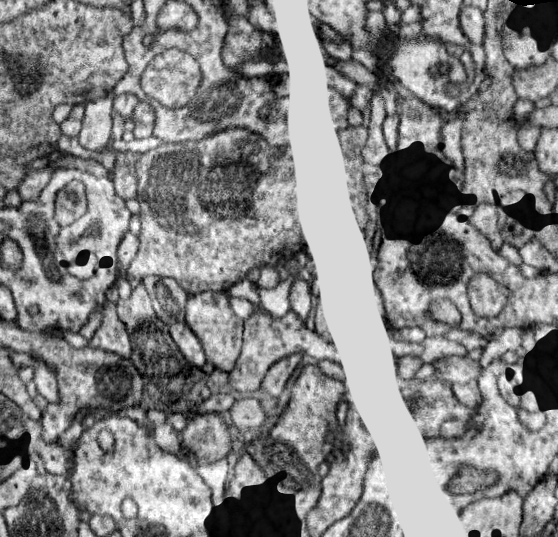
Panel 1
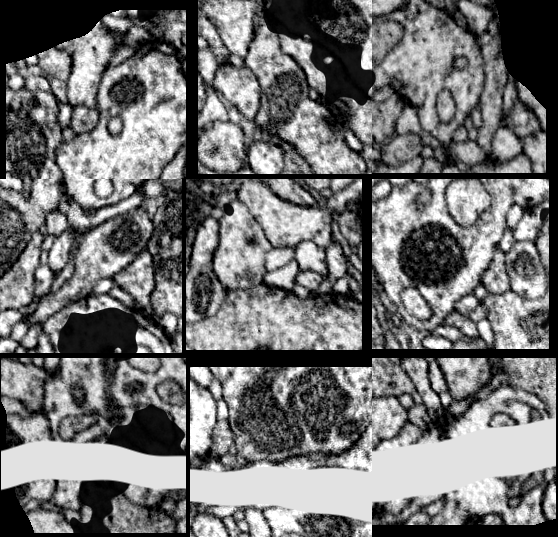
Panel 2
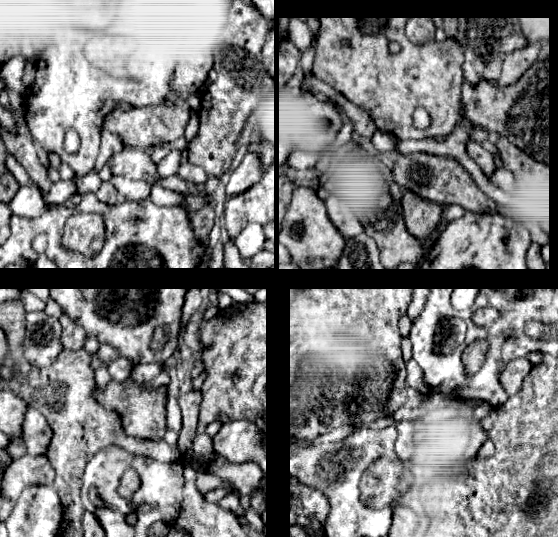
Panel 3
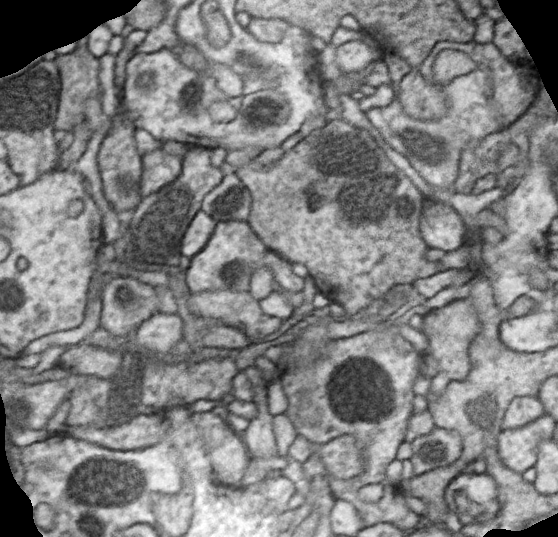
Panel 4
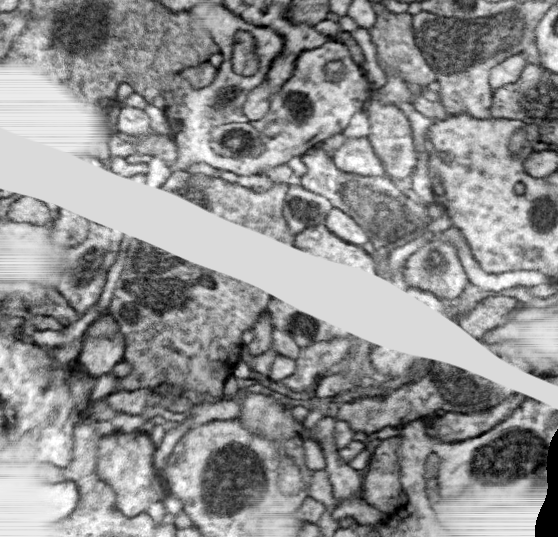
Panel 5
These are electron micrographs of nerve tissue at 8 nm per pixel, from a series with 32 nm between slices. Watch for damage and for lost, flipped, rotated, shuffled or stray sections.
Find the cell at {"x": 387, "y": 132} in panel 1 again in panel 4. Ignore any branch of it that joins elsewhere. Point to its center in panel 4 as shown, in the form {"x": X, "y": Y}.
{"x": 445, "y": 297}

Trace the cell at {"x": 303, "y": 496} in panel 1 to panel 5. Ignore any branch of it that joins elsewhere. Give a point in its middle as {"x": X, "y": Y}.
{"x": 465, "y": 391}

